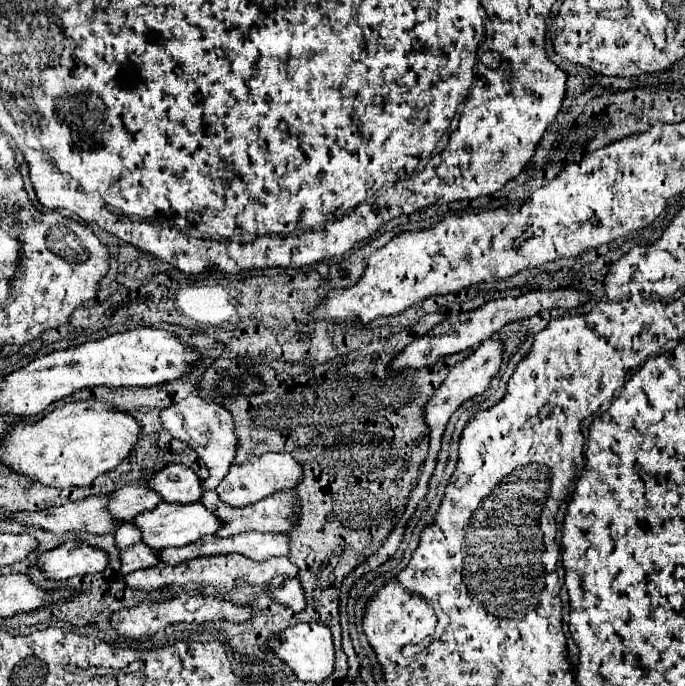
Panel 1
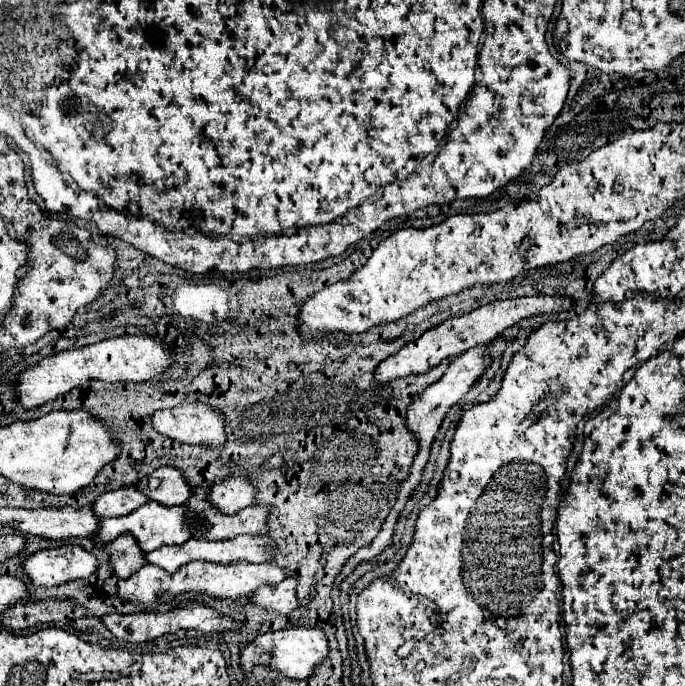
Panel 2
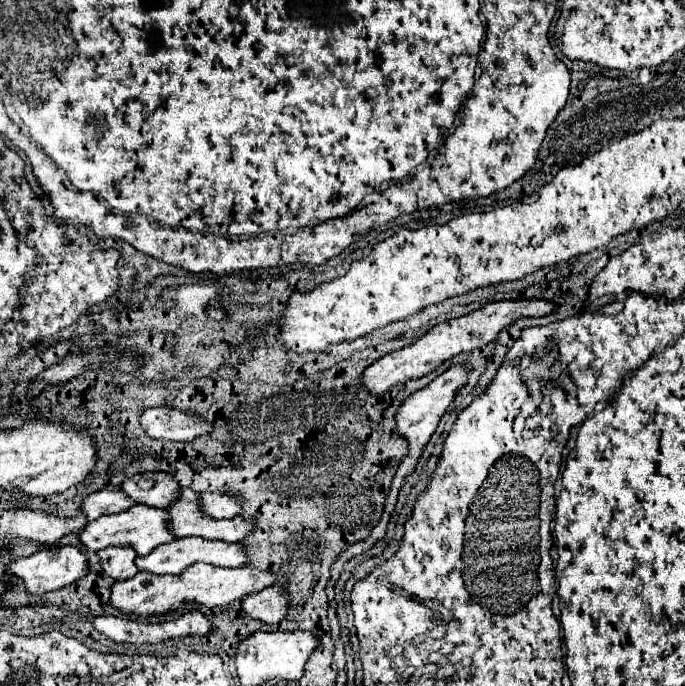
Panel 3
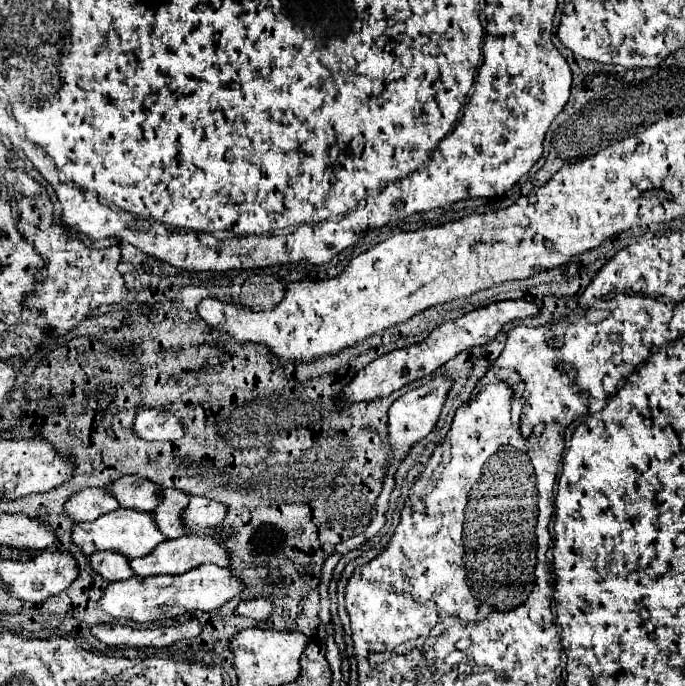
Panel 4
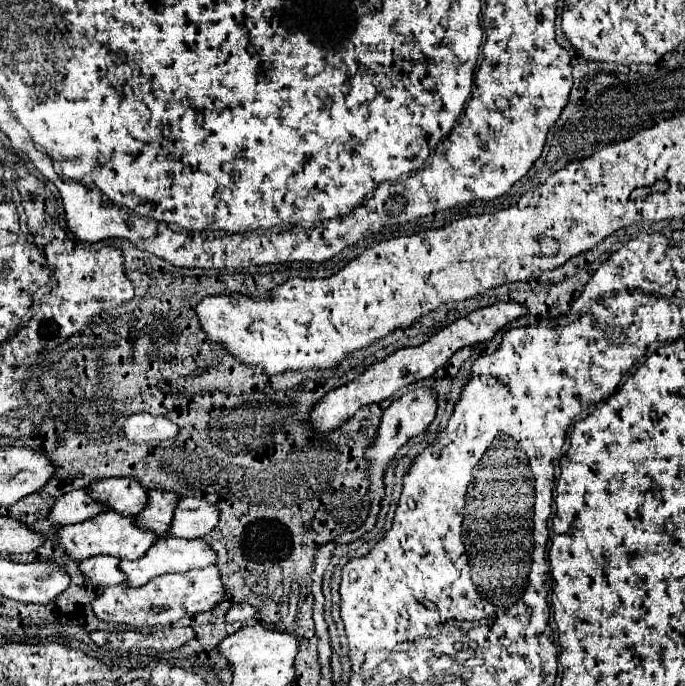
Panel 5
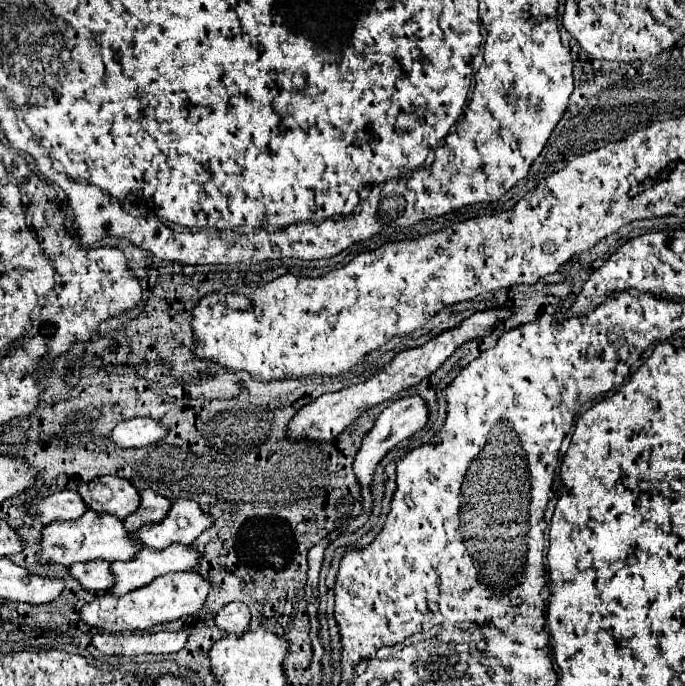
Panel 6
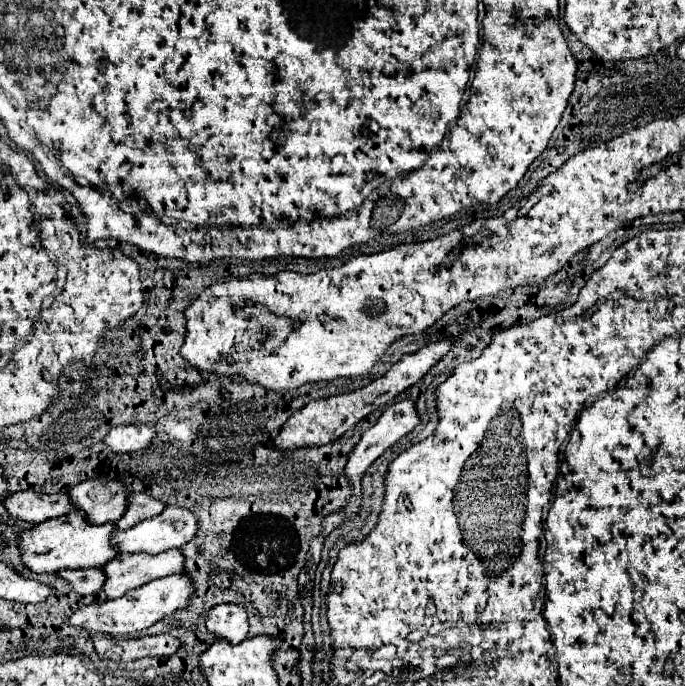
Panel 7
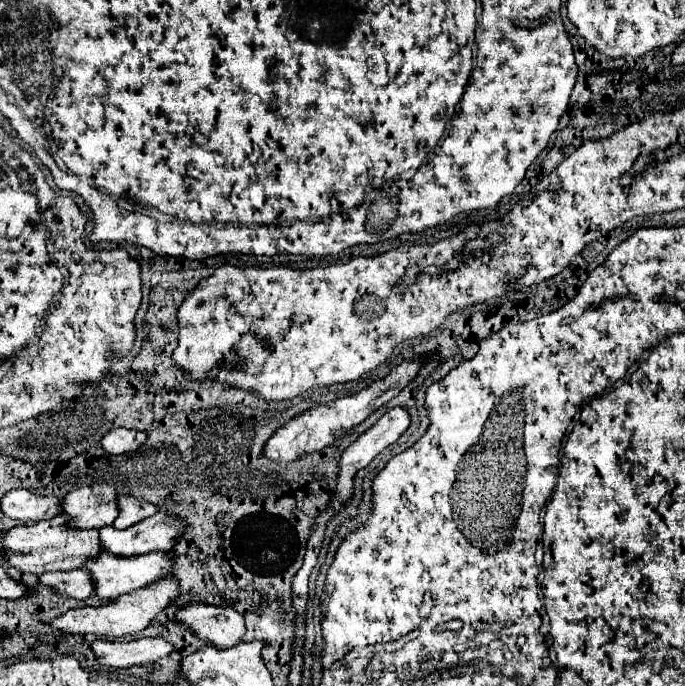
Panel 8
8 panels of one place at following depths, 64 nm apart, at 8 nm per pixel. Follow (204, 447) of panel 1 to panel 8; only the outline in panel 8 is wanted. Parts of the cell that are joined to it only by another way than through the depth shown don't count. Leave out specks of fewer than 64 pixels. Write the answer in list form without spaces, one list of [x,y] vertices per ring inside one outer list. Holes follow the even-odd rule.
[[[116,428],[116,430],[110,430],[110,432],[100,440],[100,446],[102,446],[108,454],[124,454],[124,452],[136,450],[144,440],[146,440],[146,434],[144,434],[144,432],[126,430],[126,428]]]

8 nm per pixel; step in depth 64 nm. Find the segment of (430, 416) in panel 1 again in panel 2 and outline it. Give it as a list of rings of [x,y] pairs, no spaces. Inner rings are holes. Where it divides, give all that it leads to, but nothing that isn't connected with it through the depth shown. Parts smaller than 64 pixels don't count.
[[[474,348],[474,350],[464,352],[462,356],[458,356],[458,358],[448,366],[448,370],[444,372],[444,376],[442,376],[438,382],[434,382],[432,386],[428,386],[428,388],[408,406],[408,410],[406,410],[406,430],[416,438],[416,442],[418,442],[418,454],[414,456],[414,462],[412,462],[412,466],[410,466],[410,470],[408,470],[408,478],[406,478],[404,482],[400,482],[400,484],[402,484],[400,488],[402,488],[402,500],[404,500],[404,502],[406,502],[408,494],[410,494],[410,490],[412,490],[414,486],[418,486],[418,482],[420,482],[420,478],[422,478],[422,468],[424,468],[424,464],[426,464],[426,460],[428,460],[432,440],[434,440],[434,436],[436,436],[436,432],[438,432],[438,428],[440,428],[440,424],[442,424],[446,412],[450,410],[450,406],[454,406],[454,404],[470,390],[470,386],[478,380],[478,376],[482,374],[482,370],[484,370],[486,364],[488,364],[486,348]]]

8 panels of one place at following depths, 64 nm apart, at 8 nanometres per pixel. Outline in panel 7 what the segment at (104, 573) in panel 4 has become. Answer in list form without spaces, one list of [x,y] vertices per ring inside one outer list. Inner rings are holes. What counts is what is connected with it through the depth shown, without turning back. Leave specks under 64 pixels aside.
[[[88,568],[88,570],[64,570],[64,572],[56,572],[62,580],[66,580],[70,584],[70,588],[78,594],[78,596],[90,596],[96,594],[102,584],[104,584],[104,576],[100,576],[100,568]]]

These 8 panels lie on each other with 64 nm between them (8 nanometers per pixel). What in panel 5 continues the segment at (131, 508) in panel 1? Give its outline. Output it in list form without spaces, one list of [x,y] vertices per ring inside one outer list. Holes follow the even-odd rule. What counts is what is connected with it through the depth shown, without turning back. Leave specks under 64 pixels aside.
[[[72,490],[60,496],[52,504],[48,512],[48,520],[52,524],[76,524],[80,520],[88,520],[100,514],[100,510],[106,510],[106,508],[100,508],[92,498],[86,496],[84,490]]]

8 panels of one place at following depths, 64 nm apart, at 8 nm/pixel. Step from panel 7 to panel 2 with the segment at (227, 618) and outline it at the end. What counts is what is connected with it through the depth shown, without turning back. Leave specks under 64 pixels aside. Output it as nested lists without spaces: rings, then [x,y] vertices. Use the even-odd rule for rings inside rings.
[[[286,578],[276,586],[264,586],[258,588],[256,594],[250,598],[252,604],[278,612],[278,614],[290,614],[296,606],[296,580],[294,578]]]

